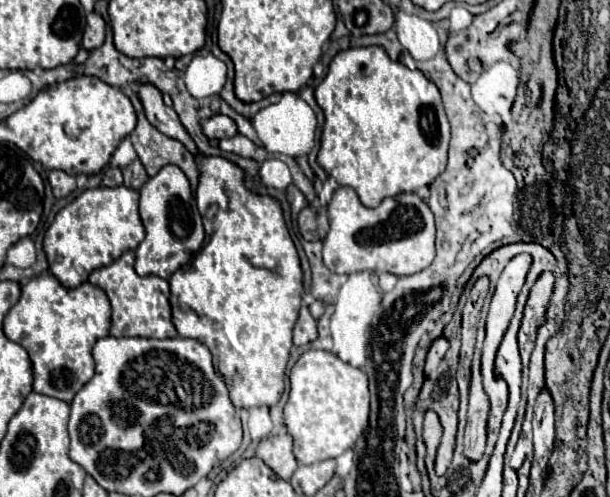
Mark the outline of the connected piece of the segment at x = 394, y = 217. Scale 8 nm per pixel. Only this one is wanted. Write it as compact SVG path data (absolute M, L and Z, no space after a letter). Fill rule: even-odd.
M338 187L332 201L328 203L330 231L324 239L324 263L334 273L358 273L358 271L390 271L398 277L412 275L426 269L434 261L434 215L430 207L416 193L402 193L386 197L378 207L368 209L360 203L352 187Z

